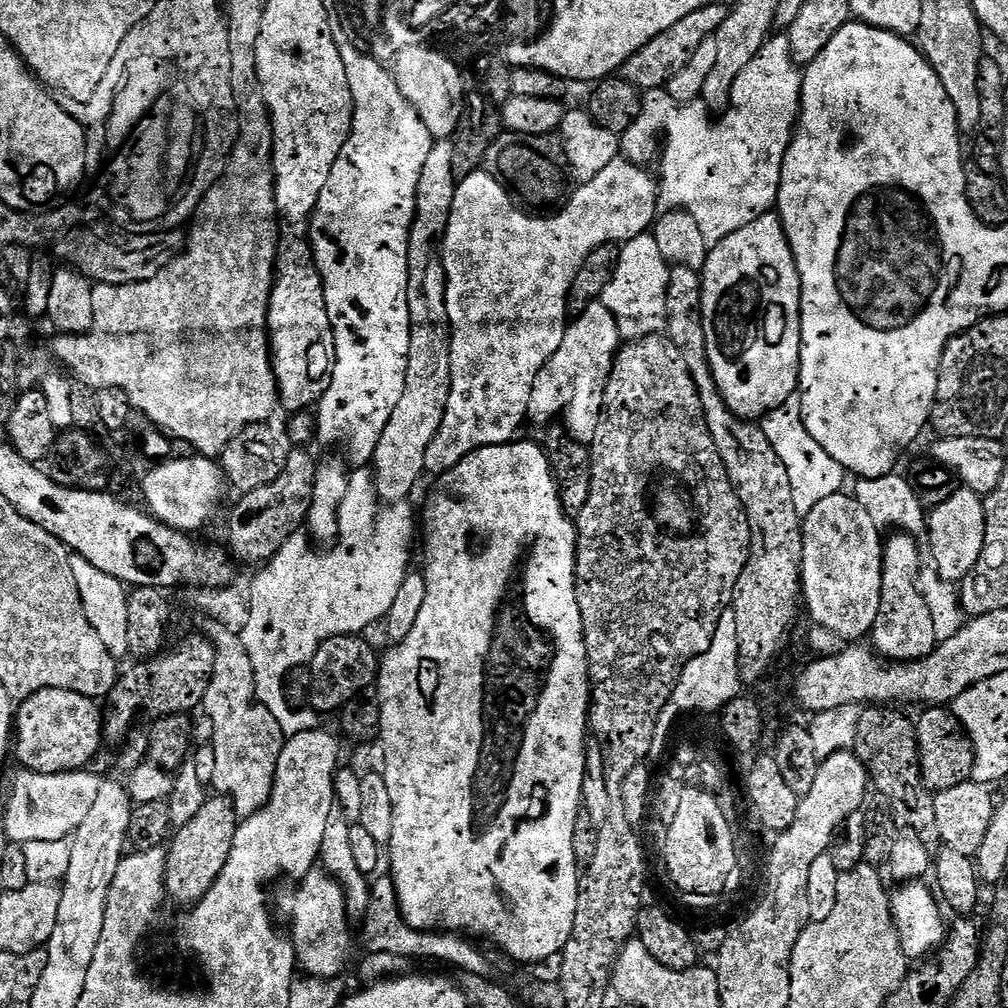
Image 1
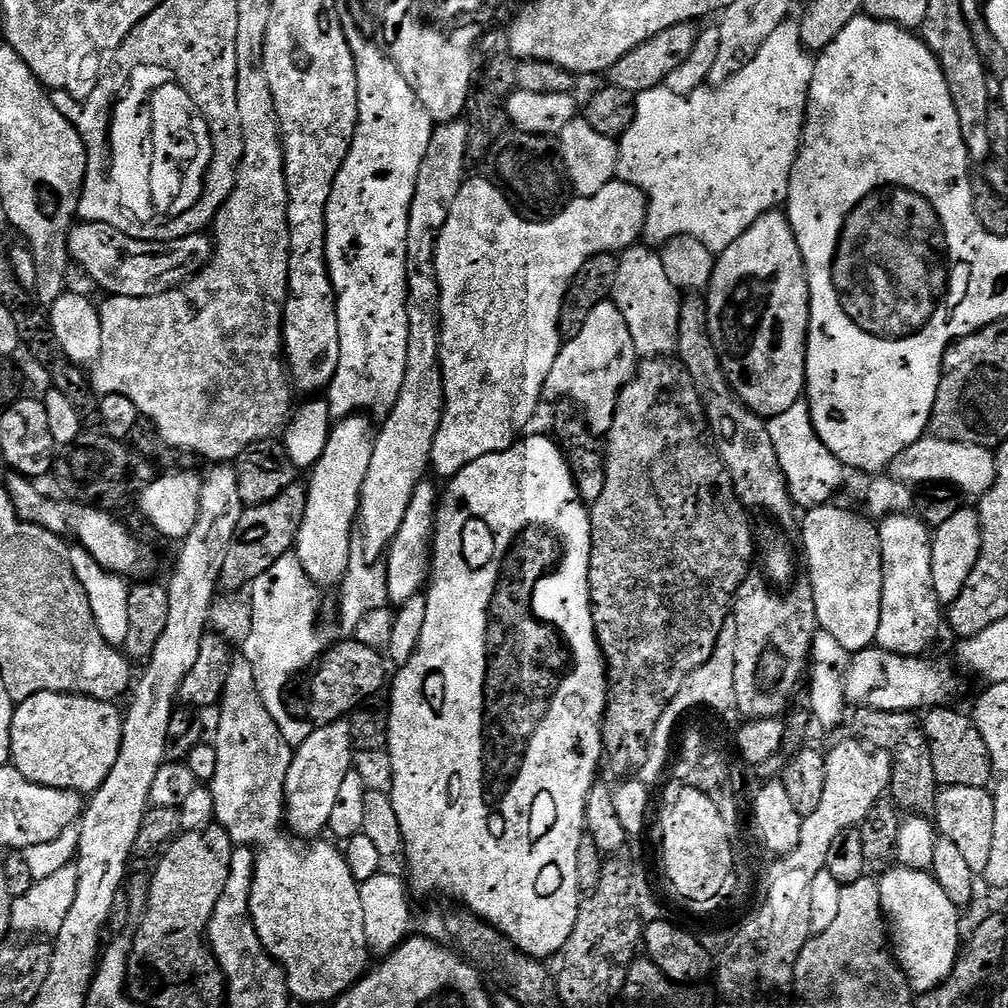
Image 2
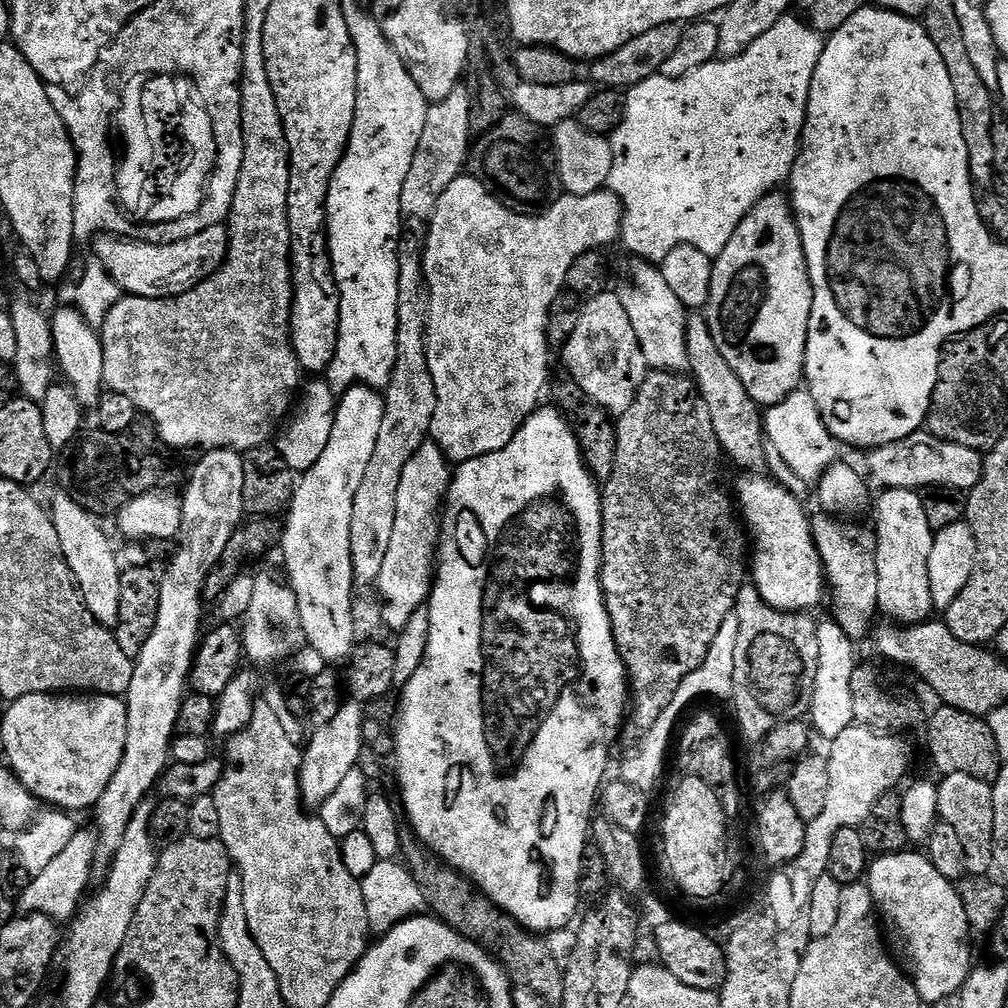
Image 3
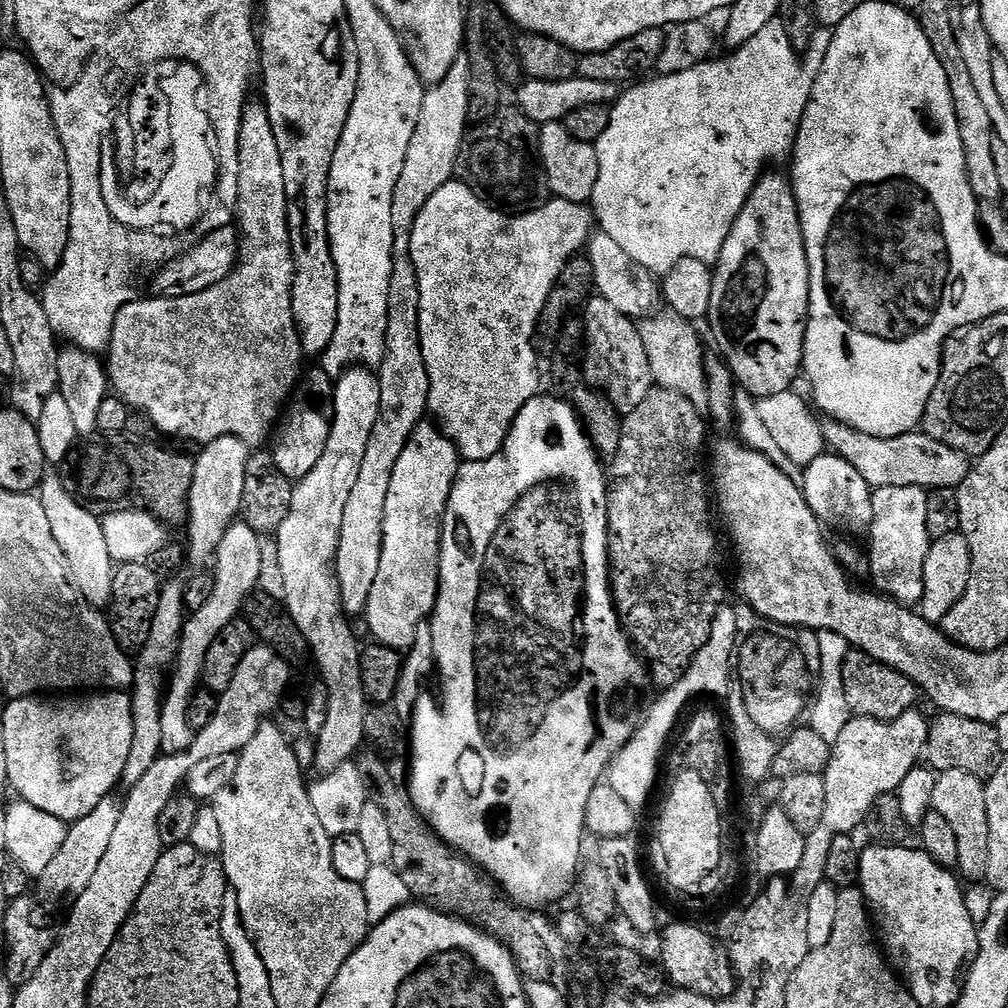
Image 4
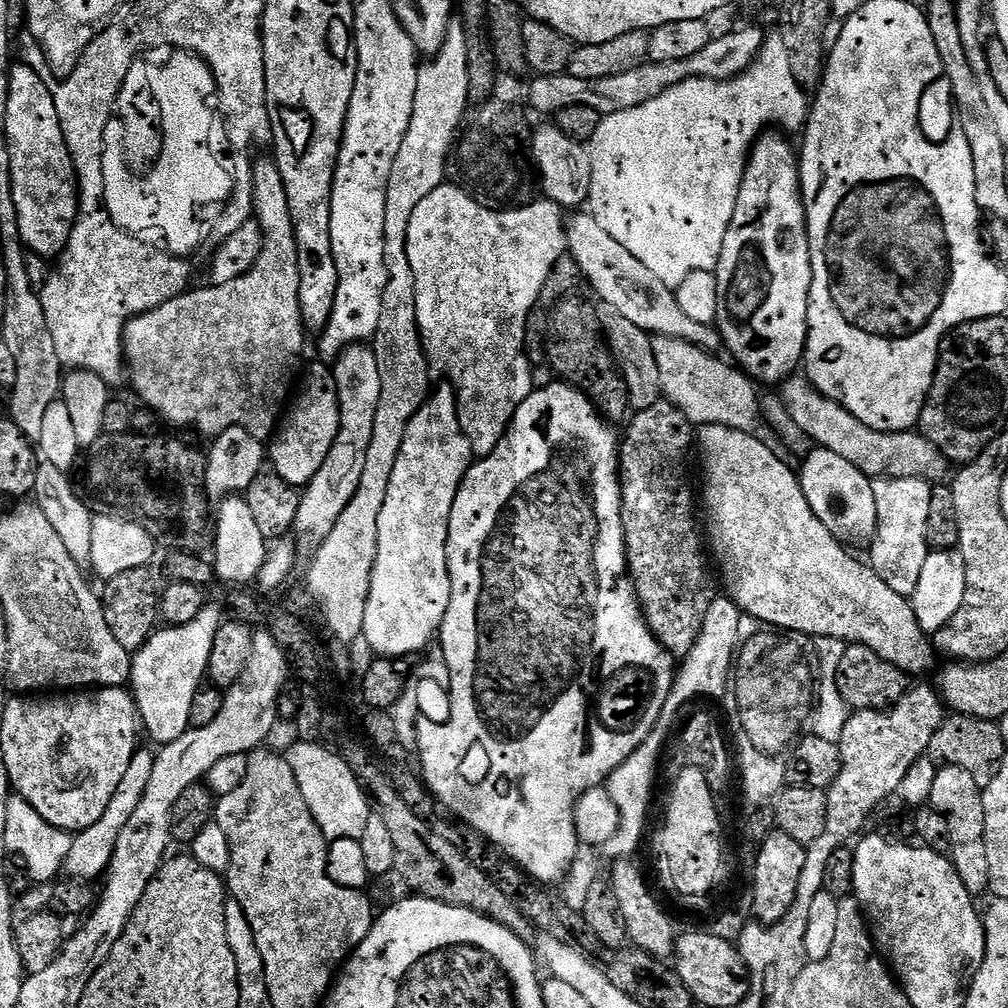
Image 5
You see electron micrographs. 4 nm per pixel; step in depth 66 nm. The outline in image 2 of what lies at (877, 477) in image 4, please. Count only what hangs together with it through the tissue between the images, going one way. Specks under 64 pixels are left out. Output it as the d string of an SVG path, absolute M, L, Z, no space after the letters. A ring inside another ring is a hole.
M925 434L892 460L890 475L892 479L901 480L909 486L950 484L961 493L969 492L973 498L979 498L987 492L996 477L996 454L991 448L940 440L937 436Z

